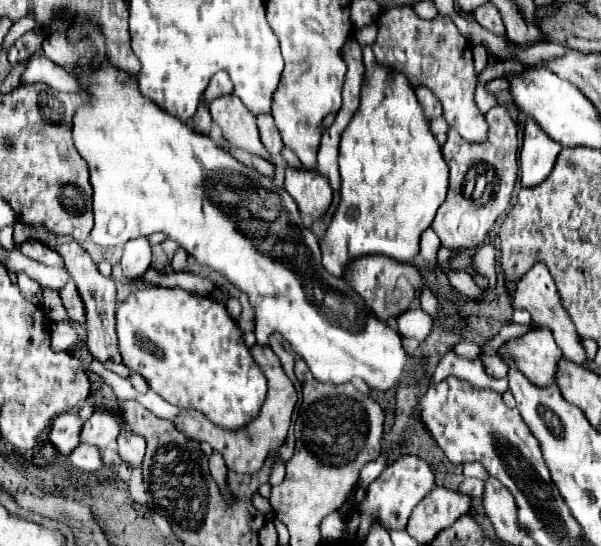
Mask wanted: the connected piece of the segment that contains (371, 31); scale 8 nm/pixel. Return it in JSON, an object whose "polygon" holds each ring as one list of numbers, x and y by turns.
{"polygon":[[371,23,371,25,367,25,367,27,359,29,359,31,355,31,355,33,353,33,353,37,355,37,355,41,357,41,361,47,373,45,373,43,375,43,375,39,377,39,377,25,375,25,375,23]]}

